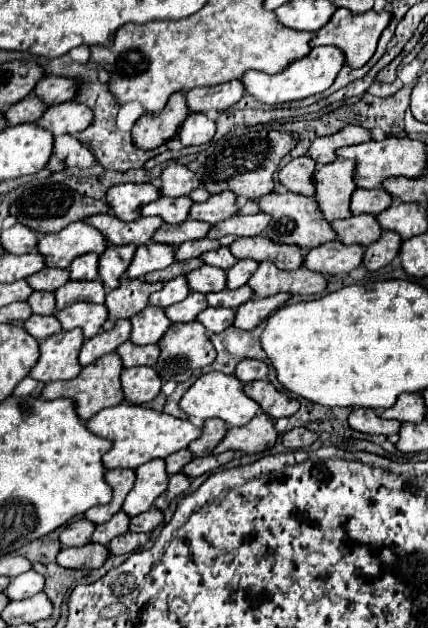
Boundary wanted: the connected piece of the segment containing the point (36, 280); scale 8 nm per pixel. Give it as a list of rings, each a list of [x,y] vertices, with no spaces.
[[[44,267],[36,275],[30,275],[26,283],[34,291],[56,291],[68,281],[68,269],[54,269],[54,267]]]

